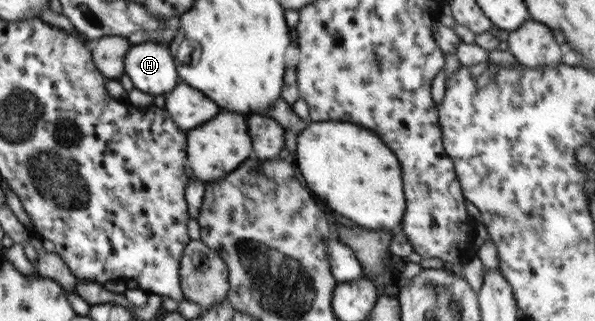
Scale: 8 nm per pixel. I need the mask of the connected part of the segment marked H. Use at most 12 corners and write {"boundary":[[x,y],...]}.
{"boundary":[[131,45],[134,88],[164,96],[179,82],[169,47]]}

